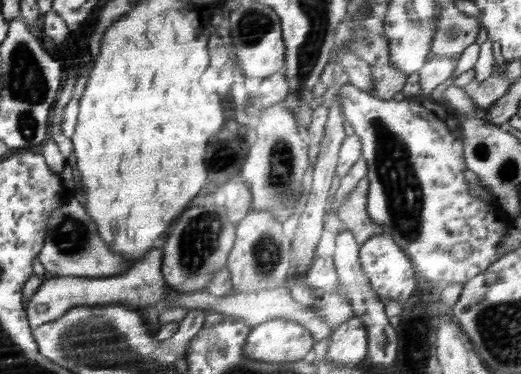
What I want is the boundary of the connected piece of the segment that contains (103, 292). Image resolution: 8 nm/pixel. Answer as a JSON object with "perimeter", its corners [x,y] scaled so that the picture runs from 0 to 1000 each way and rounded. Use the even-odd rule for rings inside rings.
{"perimeter":[[[311,666],[288,671],[273,698],[246,717],[238,730],[198,743],[142,741],[142,738],[90,738],[69,783],[50,807],[56,834],[56,874],[69,882],[73,874],[121,845],[129,826],[146,818],[188,818],[200,810],[232,810],[267,829],[299,816],[303,807],[349,824],[363,821],[365,807],[390,799],[392,778],[372,783],[338,783],[338,773],[324,773],[309,727]]]}

